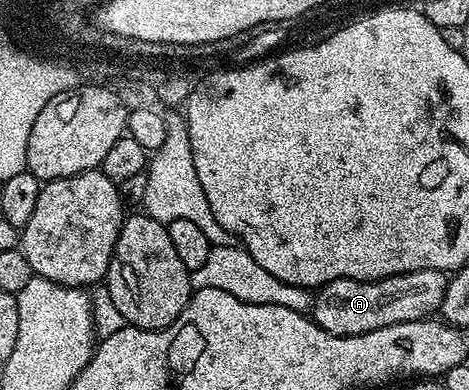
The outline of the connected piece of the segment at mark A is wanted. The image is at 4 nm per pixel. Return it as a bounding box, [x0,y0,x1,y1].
[310,269,449,335]

